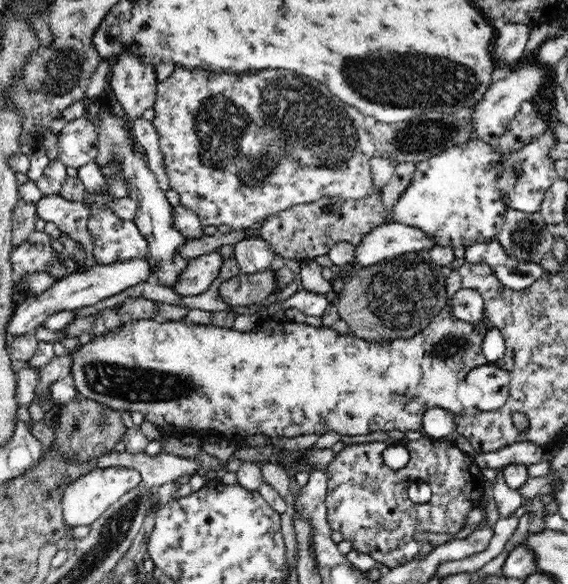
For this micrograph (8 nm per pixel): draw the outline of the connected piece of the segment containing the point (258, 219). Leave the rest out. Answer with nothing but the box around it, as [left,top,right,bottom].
[152,66,380,230]

